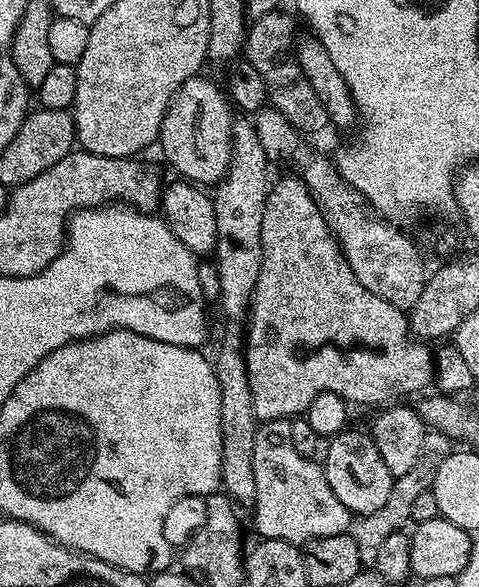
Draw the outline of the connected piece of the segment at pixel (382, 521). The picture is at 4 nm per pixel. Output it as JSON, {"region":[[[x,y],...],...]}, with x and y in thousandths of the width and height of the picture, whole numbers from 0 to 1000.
{"region":[[[891,733],[883,739],[883,767],[875,767],[875,780],[850,807],[827,813],[816,828],[816,843],[808,855],[783,876],[766,876],[752,881],[735,894],[733,911],[741,917],[741,930],[749,930],[749,951],[756,963],[783,963],[783,949],[791,944],[800,923],[814,910],[839,905],[858,888],[858,869],[871,850],[871,843],[902,833],[908,821],[908,807],[916,807],[916,794],[925,794],[925,785],[933,782],[950,767],[948,751],[933,739],[910,733]]]}

